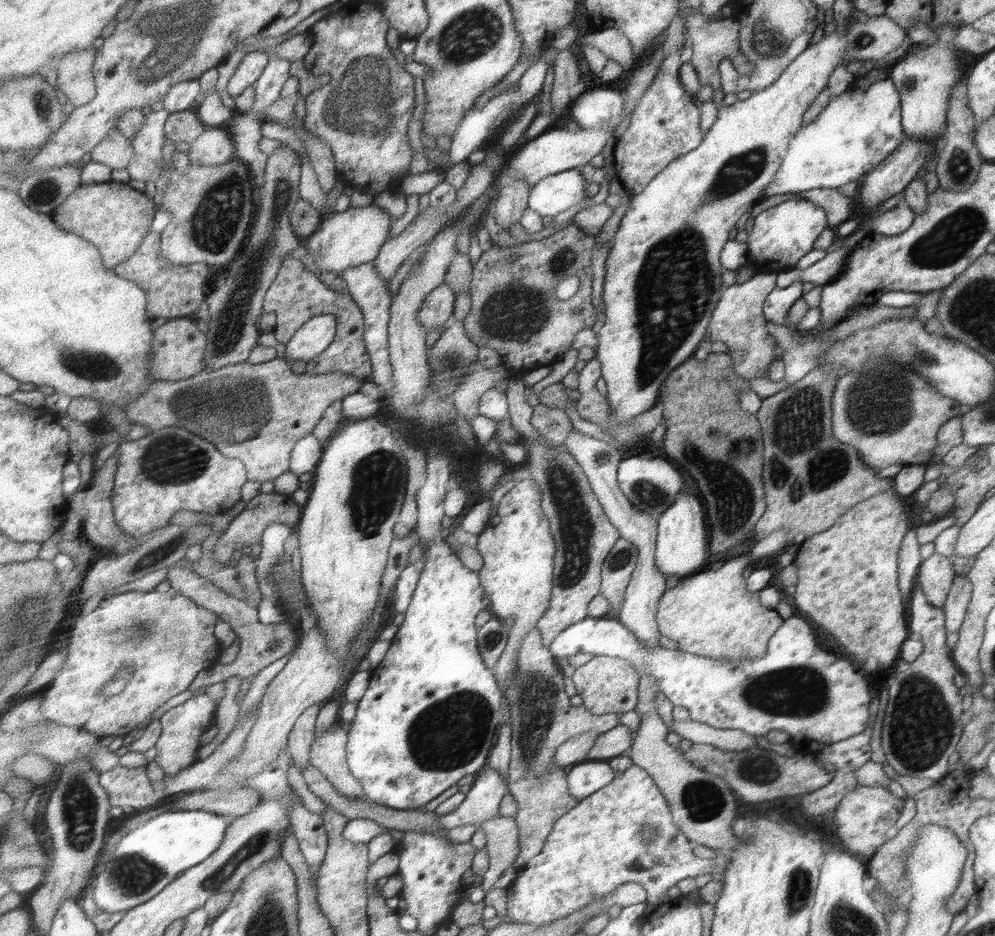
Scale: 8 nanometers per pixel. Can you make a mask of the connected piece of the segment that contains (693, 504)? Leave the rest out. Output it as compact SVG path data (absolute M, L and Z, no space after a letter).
M681 492L675 502L657 518L657 562L659 570L667 576L689 578L701 572L701 564L709 558L709 530L703 518L701 502L689 494Z

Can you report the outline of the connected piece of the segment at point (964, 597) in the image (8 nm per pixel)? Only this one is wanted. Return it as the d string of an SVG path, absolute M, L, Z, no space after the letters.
M955 576L953 578L953 586L947 594L947 600L943 604L943 612L945 612L945 632L947 634L957 634L965 614L967 614L967 606L973 594L973 584L965 578L965 576Z

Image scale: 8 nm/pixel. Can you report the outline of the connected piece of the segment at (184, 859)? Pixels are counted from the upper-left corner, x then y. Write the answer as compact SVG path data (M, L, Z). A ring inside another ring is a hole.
M167 810L161 816L149 820L141 828L121 830L121 838L113 852L103 852L91 886L95 888L95 902L101 912L127 914L141 904L147 904L171 886L179 874L203 864L213 856L231 824L221 820L215 812L201 810Z

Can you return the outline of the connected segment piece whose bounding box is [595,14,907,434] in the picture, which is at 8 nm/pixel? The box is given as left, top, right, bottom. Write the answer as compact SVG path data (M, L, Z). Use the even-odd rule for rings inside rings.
M875 16L875 18L869 18L867 22L857 22L853 18L849 18L843 26L843 32L831 32L831 34L825 34L819 42L815 44L809 44L785 70L783 74L771 84L767 86L763 92L753 92L749 94L747 100L743 102L733 102L731 106L725 106L725 96L723 96L723 90L721 86L717 90L713 90L713 100L717 102L717 120L713 122L713 126L707 130L707 136L703 136L703 142L693 150L693 152L687 152L685 156L679 156L675 162L671 162L667 168L663 168L649 184L647 188L643 190L643 194L639 196L633 196L631 198L631 204L629 204L629 210L619 226L619 232L615 234L615 246L613 246L613 252L609 256L609 262L607 262L607 284L605 284L605 310L607 310L607 316L605 316L605 326L599 334L599 346L597 346L597 354L595 358L601 362L603 366L603 378L607 382L607 400L609 400L609 408L611 408L611 418L609 422L603 426L605 432L617 432L623 424L627 424L629 420L633 420L635 416L643 414L645 410L651 410L657 402L659 402L659 394L661 394L661 386L663 382L667 380L667 374L673 370L673 368L679 368L679 364L693 354L693 350L697 350L697 344L703 340L705 336L705 330L709 330L709 320L711 320L711 312L715 310L717 306L717 300L719 300L719 294L721 294L721 274L723 274L723 268L721 268L721 248L723 248L723 242L729 240L729 230L735 226L735 222L739 220L739 216L749 208L749 206L755 206L759 200L763 200L763 188L767 186L767 182L775 176L775 172L779 170L785 154L787 154L787 148L791 146L789 142L793 140L795 132L801 128L801 116L803 112L809 108L809 104L825 90L829 88L829 76L831 72L835 70L835 66L845 66L847 62L851 60L881 60L885 58L889 52L893 52L895 48L901 46L903 38L907 36L907 32L903 28L899 28L889 16Z

